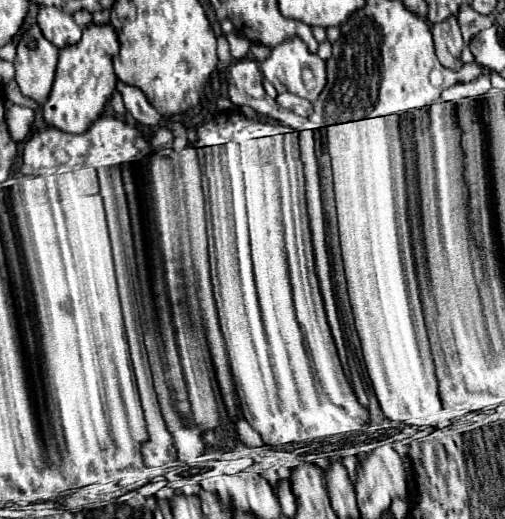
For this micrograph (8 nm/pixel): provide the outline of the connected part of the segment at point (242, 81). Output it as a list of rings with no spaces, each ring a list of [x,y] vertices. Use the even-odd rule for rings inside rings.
[[[242,58],[228,70],[228,96],[236,106],[252,106],[256,112],[270,116],[292,130],[314,130],[318,128],[308,118],[296,116],[290,110],[282,110],[272,98],[268,98],[262,86],[262,70],[256,60]]]

